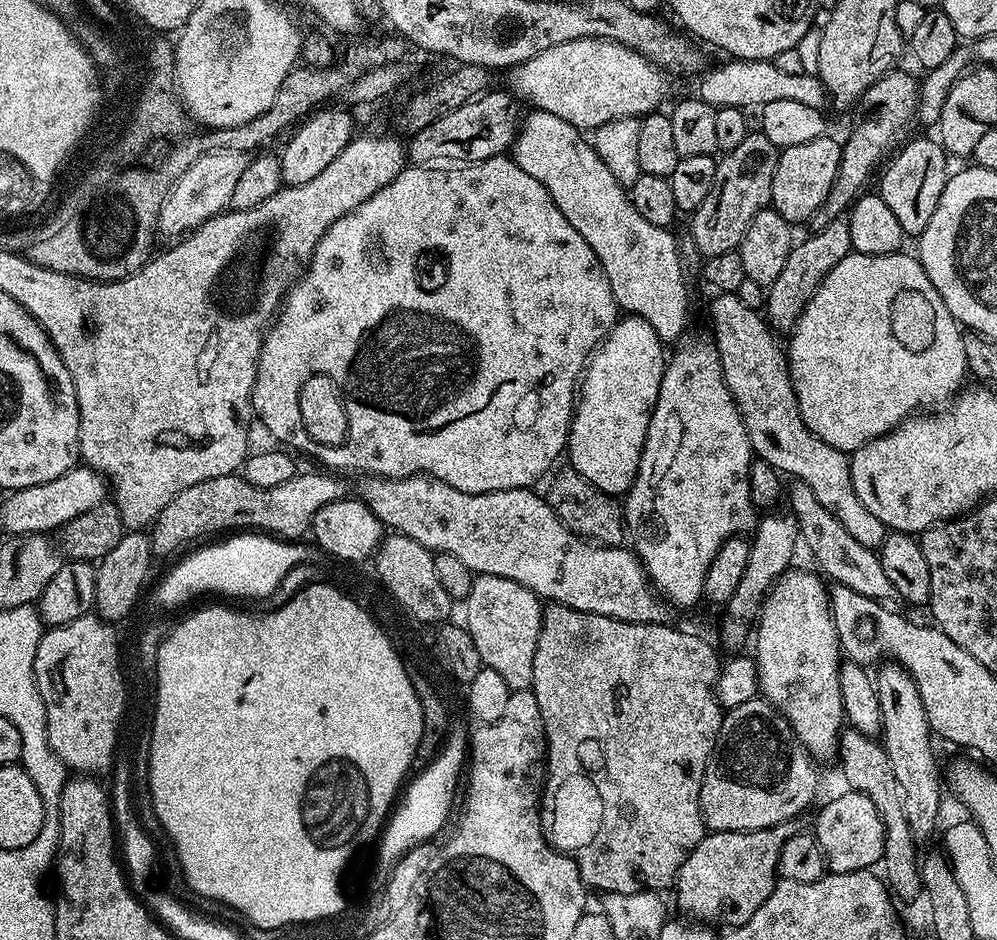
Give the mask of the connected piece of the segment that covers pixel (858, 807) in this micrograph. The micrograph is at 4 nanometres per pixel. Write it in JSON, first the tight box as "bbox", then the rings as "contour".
{"bbox":[814,790,884,873],"contour":[[[844,790],[841,796],[834,797],[817,814],[814,835],[824,855],[824,862],[829,873],[871,869],[883,861],[884,827],[882,818],[878,818],[878,810],[874,808],[874,802],[870,802],[870,798],[866,798],[866,794],[861,792]]]}

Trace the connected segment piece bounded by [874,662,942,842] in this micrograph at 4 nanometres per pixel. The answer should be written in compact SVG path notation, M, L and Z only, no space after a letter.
M895 662L881 663L876 670L874 681L878 706L881 707L882 743L890 758L894 775L902 786L902 806L906 806L906 822L910 822L914 838L918 842L924 842L940 820L942 768L936 765L936 752L932 749L934 733L928 727L922 694L918 694L918 686L911 674Z

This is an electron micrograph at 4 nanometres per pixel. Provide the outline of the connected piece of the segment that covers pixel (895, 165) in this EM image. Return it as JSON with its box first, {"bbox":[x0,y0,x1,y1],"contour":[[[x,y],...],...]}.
{"bbox":[878,139,950,238],"contour":[[[935,139],[911,140],[887,161],[886,167],[879,173],[878,194],[884,199],[886,206],[890,206],[890,211],[894,218],[898,218],[898,226],[902,226],[904,233],[916,238],[926,230],[926,225],[938,206],[938,198],[942,198],[942,190],[950,175],[950,157]]]}

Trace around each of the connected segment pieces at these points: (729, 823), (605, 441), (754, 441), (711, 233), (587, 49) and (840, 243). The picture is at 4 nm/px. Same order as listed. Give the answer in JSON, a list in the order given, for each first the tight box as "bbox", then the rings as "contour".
[{"bbox":[700,698,816,832],"contour":[[[757,698],[742,702],[742,706],[737,708],[727,709],[700,791],[700,809],[705,825],[714,832],[753,832],[796,820],[799,812],[816,796],[815,766],[813,757],[792,733],[788,721],[767,700]]]},{"bbox":[566,314,665,497],"contour":[[[628,314],[617,319],[587,361],[568,431],[566,460],[578,475],[608,496],[623,497],[636,476],[664,377],[664,348],[665,341],[658,338],[650,322]]]},{"bbox":[708,292,886,550],"contour":[[[722,292],[715,297],[717,300],[708,308],[708,316],[716,323],[716,337],[714,343],[720,362],[724,369],[724,381],[726,386],[732,389],[734,402],[740,406],[740,417],[748,428],[748,437],[753,453],[759,459],[766,461],[774,469],[779,470],[785,477],[795,478],[806,482],[814,495],[820,499],[822,506],[830,510],[846,526],[846,531],[858,538],[862,546],[873,550],[879,549],[884,543],[886,529],[882,521],[858,498],[858,494],[852,491],[852,465],[846,459],[845,453],[838,452],[834,446],[822,442],[822,438],[814,436],[809,428],[805,428],[804,419],[800,417],[800,407],[796,405],[794,386],[788,375],[788,358],[782,354],[782,344],[772,340],[773,329],[766,323],[765,317],[758,314],[757,309],[748,308],[746,302],[736,297],[734,292]]]},{"bbox":[690,130,780,257],"contour":[[[760,130],[749,131],[748,136],[742,138],[742,143],[734,146],[734,150],[719,157],[714,186],[710,186],[710,194],[706,194],[702,206],[698,206],[698,210],[690,216],[690,238],[701,257],[717,256],[739,249],[746,234],[746,226],[750,226],[754,214],[772,203],[774,170],[778,170],[779,157],[780,149],[774,146],[772,136]]]},{"bbox":[507,36,670,130],"contour":[[[579,36],[576,40],[550,46],[534,54],[534,58],[515,64],[507,76],[507,87],[513,97],[521,96],[528,106],[558,114],[558,118],[563,118],[570,122],[570,126],[581,130],[595,130],[611,120],[643,118],[649,112],[657,111],[661,107],[660,103],[668,96],[668,80],[670,81],[669,73],[659,65],[652,64],[642,54],[613,40],[602,40],[595,36]]]},{"bbox":[766,215,852,330],"contour":[[[847,215],[839,216],[830,222],[825,229],[808,234],[804,241],[793,243],[790,254],[786,258],[786,266],[774,278],[772,284],[766,288],[766,320],[773,329],[791,330],[798,322],[804,307],[814,298],[814,294],[820,288],[821,282],[838,266],[842,258],[846,258],[852,251],[850,242],[850,226]]]}]

